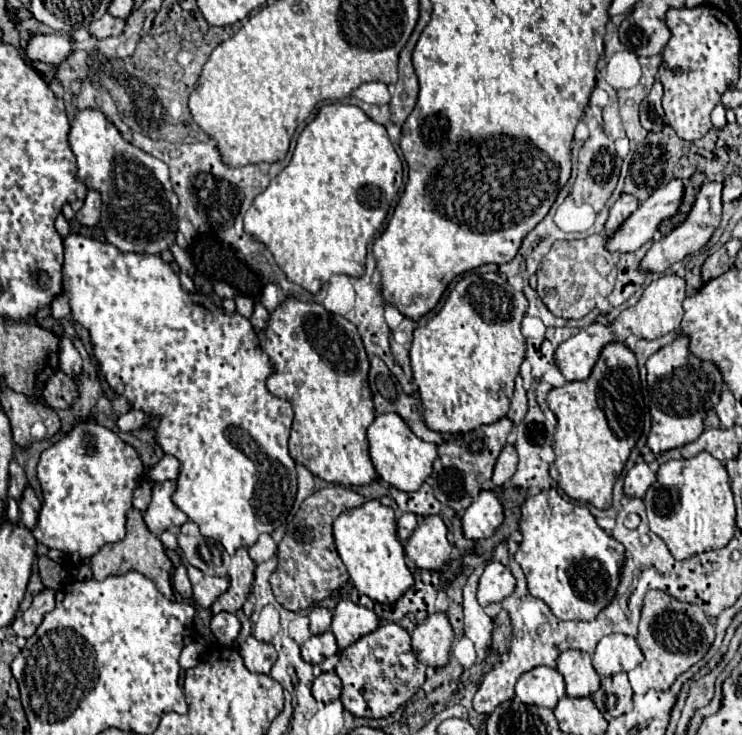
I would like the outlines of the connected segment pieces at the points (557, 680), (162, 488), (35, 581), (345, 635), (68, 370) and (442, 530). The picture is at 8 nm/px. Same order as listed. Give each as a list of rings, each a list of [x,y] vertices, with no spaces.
[[[534,667],[516,683],[516,697],[526,705],[554,709],[564,695],[564,677],[552,667]]]
[[[164,481],[164,483],[156,483],[154,485],[154,493],[152,493],[152,501],[144,513],[144,521],[148,525],[148,529],[154,535],[160,535],[166,529],[178,531],[180,525],[188,519],[174,503],[172,503],[172,495],[176,491],[176,483],[174,481]]]
[[[34,573],[34,575],[30,577],[30,581],[28,581],[28,589],[26,589],[24,601],[20,603],[20,611],[26,611],[26,609],[30,607],[30,603],[32,603],[32,597],[34,597],[34,595],[38,595],[42,589],[44,589],[44,585],[42,585],[40,577]]]
[[[344,599],[334,609],[330,631],[334,633],[338,647],[346,649],[360,637],[372,633],[378,627],[378,623],[380,621],[374,611],[370,611],[362,605],[356,605],[350,599]]]
[[[62,337],[60,345],[60,371],[64,371],[68,377],[78,379],[82,373],[82,359],[80,353],[74,347],[74,341],[70,337]]]
[[[438,515],[422,517],[404,547],[418,569],[444,571],[450,563],[452,545],[448,541],[448,529]]]

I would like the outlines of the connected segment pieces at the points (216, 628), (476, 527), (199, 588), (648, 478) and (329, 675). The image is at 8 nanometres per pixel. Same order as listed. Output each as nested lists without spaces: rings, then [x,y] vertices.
[[[220,611],[216,615],[212,615],[210,619],[210,629],[212,633],[216,635],[216,639],[222,643],[222,645],[232,645],[232,641],[238,637],[240,633],[240,621],[236,619],[234,613],[226,613],[226,611]]]
[[[490,489],[480,491],[478,499],[464,511],[462,515],[462,529],[468,539],[484,539],[492,537],[494,531],[502,525],[504,513],[502,503],[498,501],[496,493]]]
[[[186,565],[186,569],[194,587],[194,601],[198,601],[202,607],[210,607],[216,601],[216,595],[222,595],[228,589],[228,579],[204,575],[192,565]]]
[[[636,463],[624,479],[624,493],[630,497],[644,497],[648,487],[656,481],[656,473],[650,469],[648,463]]]
[[[323,672],[315,678],[312,695],[317,701],[329,703],[340,698],[342,682],[335,672]]]

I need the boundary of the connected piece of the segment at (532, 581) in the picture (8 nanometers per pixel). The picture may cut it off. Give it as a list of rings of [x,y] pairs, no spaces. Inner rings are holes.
[[[556,489],[526,499],[520,517],[522,543],[514,559],[520,563],[532,597],[542,599],[558,619],[592,621],[616,595],[626,561],[624,545],[606,535],[590,509],[566,501]]]

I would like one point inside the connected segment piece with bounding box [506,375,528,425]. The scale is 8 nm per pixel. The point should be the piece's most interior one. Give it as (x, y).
(519, 406)

